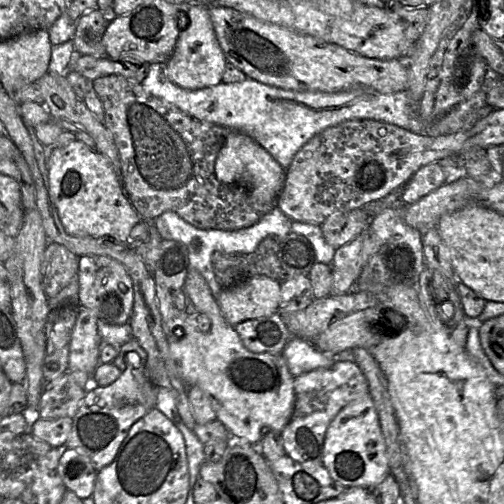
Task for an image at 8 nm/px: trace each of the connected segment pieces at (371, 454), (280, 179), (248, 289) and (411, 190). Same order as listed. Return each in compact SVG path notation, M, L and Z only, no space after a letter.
M370 394L347 404L330 422L325 433L322 464L327 468L333 479L346 488L360 486L373 489L390 473L385 438Z
M233 131L227 136L219 151L215 171L223 183L243 183L254 198L254 207L264 214L277 206L286 179L286 169L257 141L241 131Z
M255 276L223 289L216 299L222 315L232 326L281 311L281 282Z
M439 162L425 165L417 170L401 188L401 203L404 205L414 204L445 183L445 173Z

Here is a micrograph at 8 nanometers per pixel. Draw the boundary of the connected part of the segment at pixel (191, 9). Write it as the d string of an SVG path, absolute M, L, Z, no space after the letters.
M191 3L185 12L187 26L181 30L171 57L166 62L167 77L181 88L197 90L222 82L226 57L217 40L208 5Z

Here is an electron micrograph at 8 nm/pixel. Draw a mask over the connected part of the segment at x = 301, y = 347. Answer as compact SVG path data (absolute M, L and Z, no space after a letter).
M291 337L282 350L290 373L297 377L304 373L330 368L335 363L335 358L329 356L306 340Z

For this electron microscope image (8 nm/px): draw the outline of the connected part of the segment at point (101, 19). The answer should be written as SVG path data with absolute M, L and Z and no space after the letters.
M98 8L89 10L77 21L74 38L76 52L96 58L108 57L103 37L111 17Z

